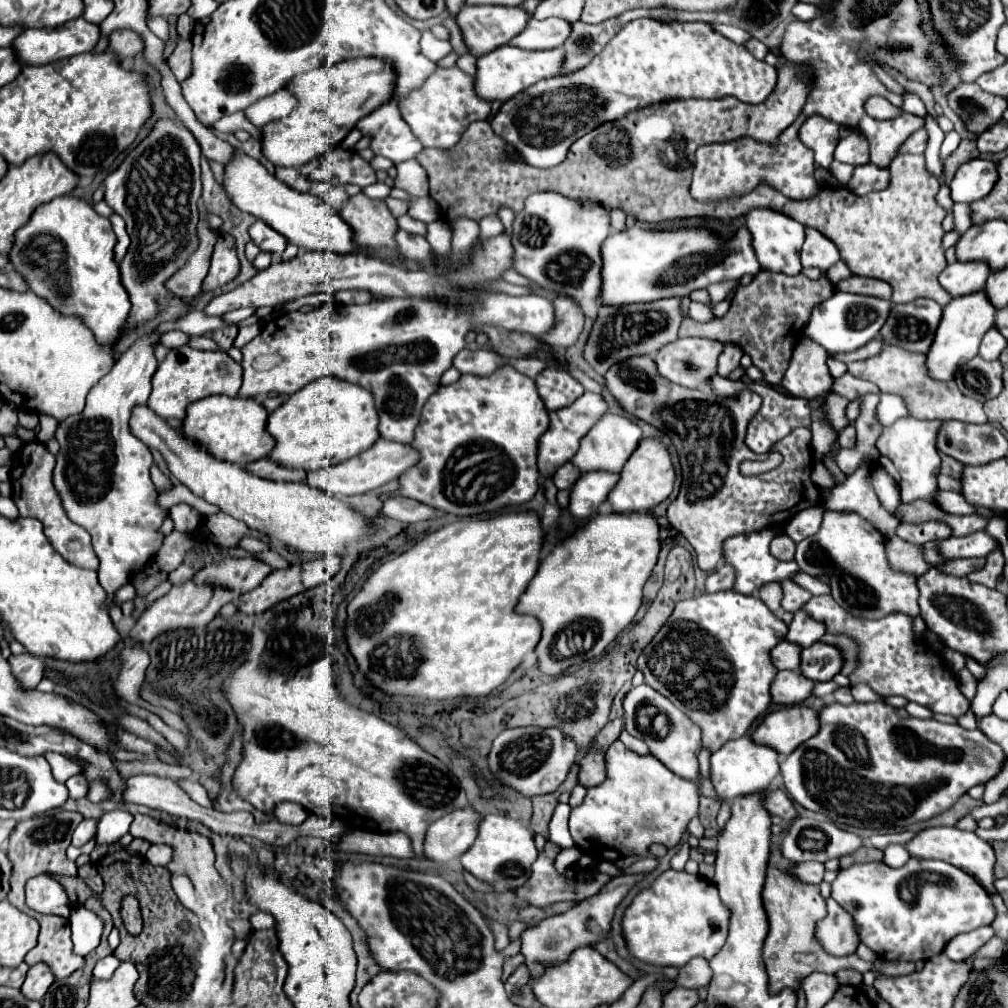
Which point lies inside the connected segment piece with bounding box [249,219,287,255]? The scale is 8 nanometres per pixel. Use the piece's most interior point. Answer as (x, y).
(264, 237)

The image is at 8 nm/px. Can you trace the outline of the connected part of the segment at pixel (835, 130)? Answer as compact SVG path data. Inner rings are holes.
M815 115L809 117L801 129L799 129L799 139L805 147L809 147L815 153L815 163L819 167L829 169L833 163L833 151L839 141L839 125Z

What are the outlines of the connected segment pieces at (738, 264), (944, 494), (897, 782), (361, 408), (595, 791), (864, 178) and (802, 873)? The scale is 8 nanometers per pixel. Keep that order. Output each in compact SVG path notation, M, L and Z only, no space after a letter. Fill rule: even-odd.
M633 225L623 233L609 235L601 247L601 305L629 305L629 303L649 303L667 297L685 297L695 289L707 289L711 283L723 283L731 279L741 279L743 275L757 275L761 271L751 247L751 235L741 229L731 241L723 243L705 229L677 229L677 231L649 231L641 225Z
M941 491L939 493L939 507L943 509L943 511L947 511L947 513L957 513L957 515L971 515L971 513L975 513L975 507L971 507L965 499L963 499L963 495L959 495L959 493L949 493L949 491Z
M833 701L833 703L827 703L827 705L823 705L819 709L819 731L817 731L817 735L813 735L805 743L801 743L791 755L787 755L781 761L781 775L783 775L785 789L789 791L789 795L799 805L803 805L805 809L815 811L815 813L823 811L833 823L839 823L839 825L871 827L871 829L889 829L889 831L893 831L893 829L903 829L903 827L907 827L911 823L917 823L917 821L931 819L931 817L939 815L941 811L949 809L973 785L985 783L989 779L987 771L999 771L1003 761L1005 761L1005 753L1001 751L1001 747L997 743L993 743L991 739L987 739L979 729L967 731L967 729L963 729L959 725L947 725L947 723L939 723L935 719L929 719L929 721L915 719L915 717L907 715L905 709L897 709L897 707L891 707L887 703L851 703L851 705L841 705L841 703Z
M323 377L293 393L269 415L267 433L273 437L275 447L267 457L271 457L271 461L275 459L281 467L301 469L305 473L319 471L371 447L379 439L377 423L375 403L367 389L335 377Z
M621 741L611 743L611 747L605 751L605 765L605 781L587 789L583 803L571 811L569 829L575 845L587 845L595 849L587 853L607 861L617 861L629 855L647 857L647 847L651 843L675 847L681 841L689 819L697 815L699 787L663 767L663 763L659 763L659 759L655 759L651 753L639 755L627 749ZM623 831L629 831L625 833L627 847L623 847Z
M867 163L867 165L855 167L855 173L853 173L851 181L847 183L847 187L855 195L867 195L873 191L887 189L889 181L891 181L889 167L877 167L875 163Z
M815 861L815 863L799 863L793 873L803 881L803 883L815 883L819 885L823 881L823 873L825 873L825 865Z

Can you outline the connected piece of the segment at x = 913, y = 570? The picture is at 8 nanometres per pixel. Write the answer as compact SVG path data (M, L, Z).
M894 535L885 541L885 553L891 569L911 573L911 575L921 575L923 571L929 569L927 563L923 563L921 557L921 547L911 547L909 543L901 541L901 538Z

